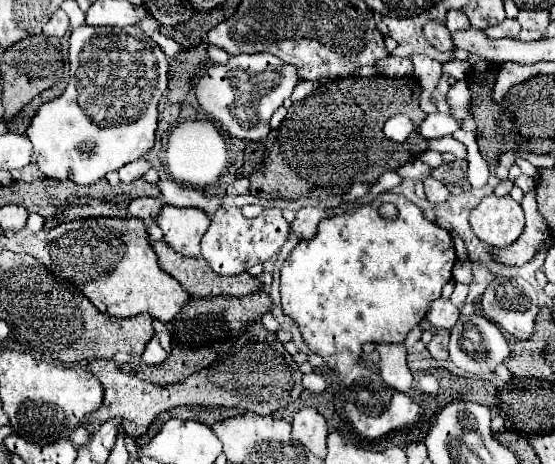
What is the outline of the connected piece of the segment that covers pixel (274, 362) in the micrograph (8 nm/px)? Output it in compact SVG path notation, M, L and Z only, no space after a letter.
M252 333L242 335L242 339L238 339L238 343L234 343L234 345L230 345L230 341L218 343L216 361L214 363L206 363L206 367L202 367L200 371L192 373L190 377L186 377L180 383L158 385L158 383L144 381L144 379L140 379L136 375L130 375L130 373L122 371L112 359L96 359L96 361L92 361L88 365L88 369L104 385L104 403L102 403L102 407L98 411L88 415L84 423L86 425L102 425L110 417L122 417L122 431L126 431L134 439L146 435L150 423L156 419L158 413L168 411L168 409L178 407L178 405L204 405L204 407L222 407L224 405L224 407L240 407L240 409L256 413L256 415L270 415L276 409L282 409L288 403L296 401L302 395L302 391L304 391L300 365L284 349L284 343L280 339L252 339Z

